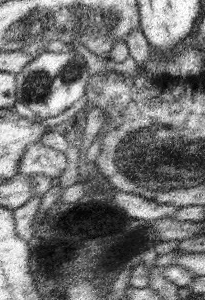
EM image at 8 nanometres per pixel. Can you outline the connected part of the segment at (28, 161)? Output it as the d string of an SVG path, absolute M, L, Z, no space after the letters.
M37 142L29 146L23 158L19 160L19 173L31 176L41 175L51 179L62 178L67 166L68 160L62 151Z

